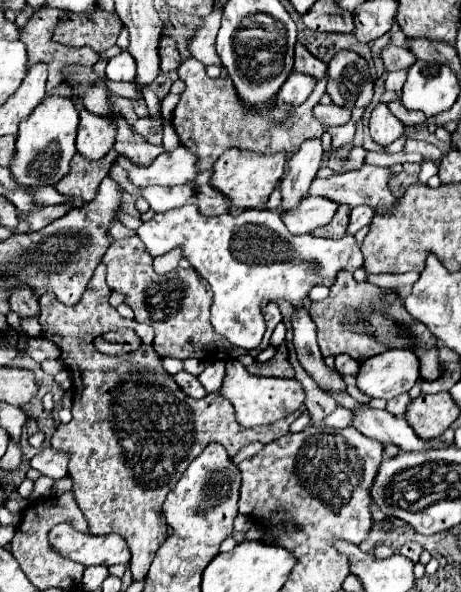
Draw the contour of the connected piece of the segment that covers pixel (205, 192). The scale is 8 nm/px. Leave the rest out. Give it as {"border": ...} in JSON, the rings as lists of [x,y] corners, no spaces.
{"border":[[[196,184],[194,186],[194,192],[196,192],[196,204],[198,204],[198,210],[206,216],[220,216],[220,214],[226,214],[230,210],[230,200],[220,194],[218,190],[214,190],[210,184]]]}

